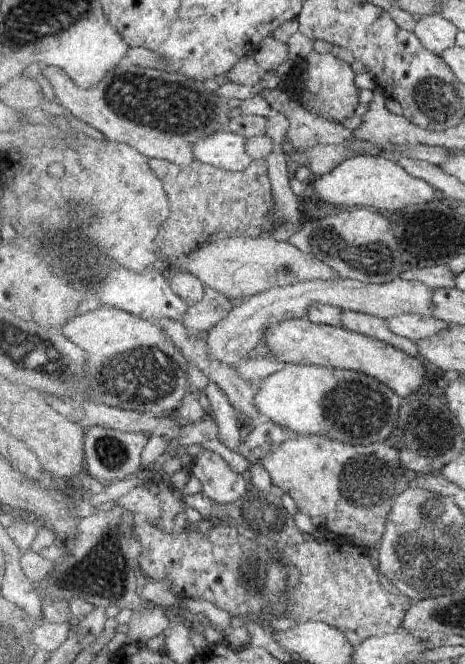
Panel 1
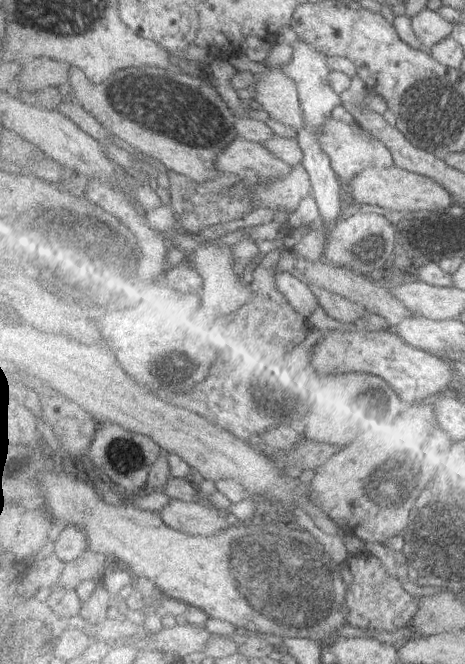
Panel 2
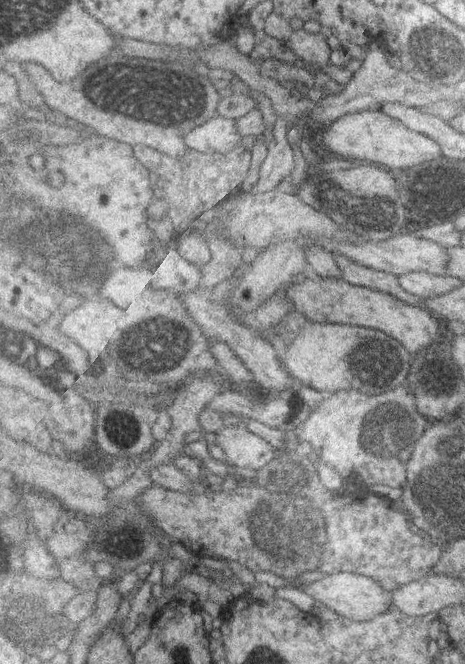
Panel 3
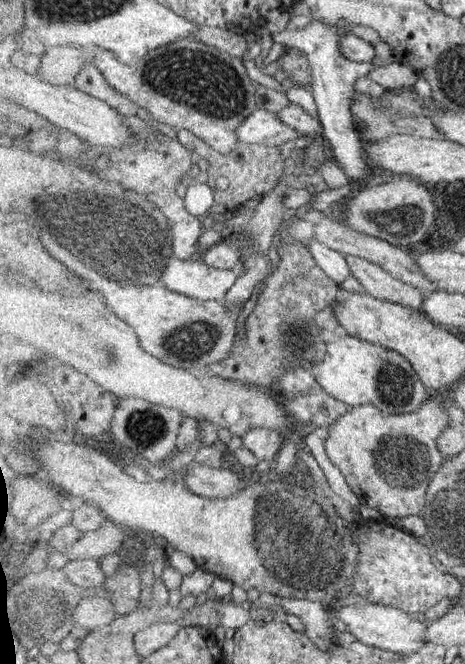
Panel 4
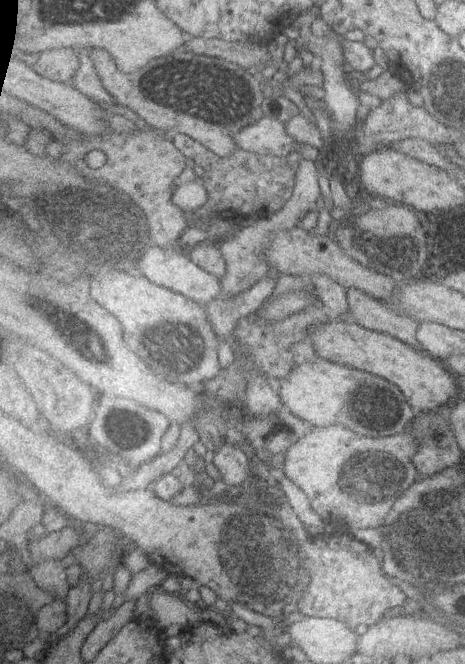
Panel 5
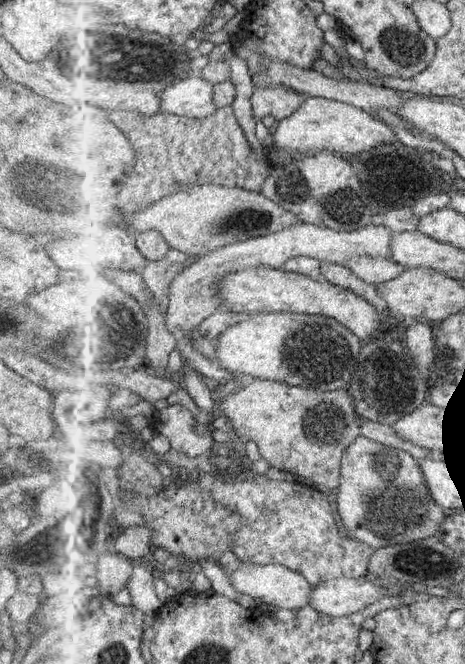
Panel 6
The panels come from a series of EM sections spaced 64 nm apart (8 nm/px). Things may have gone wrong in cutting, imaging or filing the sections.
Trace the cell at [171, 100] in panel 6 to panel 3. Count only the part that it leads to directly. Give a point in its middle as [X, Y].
[217, 135]

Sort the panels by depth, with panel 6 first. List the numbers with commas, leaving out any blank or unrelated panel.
6, 1, 3, 5, 4, 2

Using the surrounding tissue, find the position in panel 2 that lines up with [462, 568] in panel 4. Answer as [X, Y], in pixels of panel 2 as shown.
[429, 589]

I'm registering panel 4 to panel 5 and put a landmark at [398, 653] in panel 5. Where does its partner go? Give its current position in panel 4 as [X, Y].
[461, 643]

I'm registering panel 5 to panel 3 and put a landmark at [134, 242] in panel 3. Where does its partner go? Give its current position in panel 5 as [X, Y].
[161, 221]

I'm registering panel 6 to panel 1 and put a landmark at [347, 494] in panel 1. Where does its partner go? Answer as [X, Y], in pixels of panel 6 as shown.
[309, 436]

